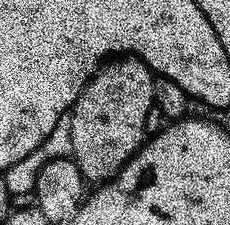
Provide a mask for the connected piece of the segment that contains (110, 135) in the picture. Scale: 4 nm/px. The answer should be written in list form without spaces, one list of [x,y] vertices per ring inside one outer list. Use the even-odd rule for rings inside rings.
[[[114,57],[102,66],[101,70],[89,80],[89,84],[86,85],[81,91],[81,95],[75,100],[71,108],[71,137],[67,141],[68,146],[73,146],[73,151],[71,151],[71,158],[79,165],[81,170],[81,176],[86,179],[90,184],[100,185],[110,179],[113,176],[118,175],[121,172],[121,167],[123,166],[131,156],[137,152],[141,146],[146,142],[147,132],[145,126],[147,125],[147,113],[154,110],[153,105],[153,80],[155,76],[152,71],[150,71],[149,66],[145,64],[142,59],[136,57]]]

